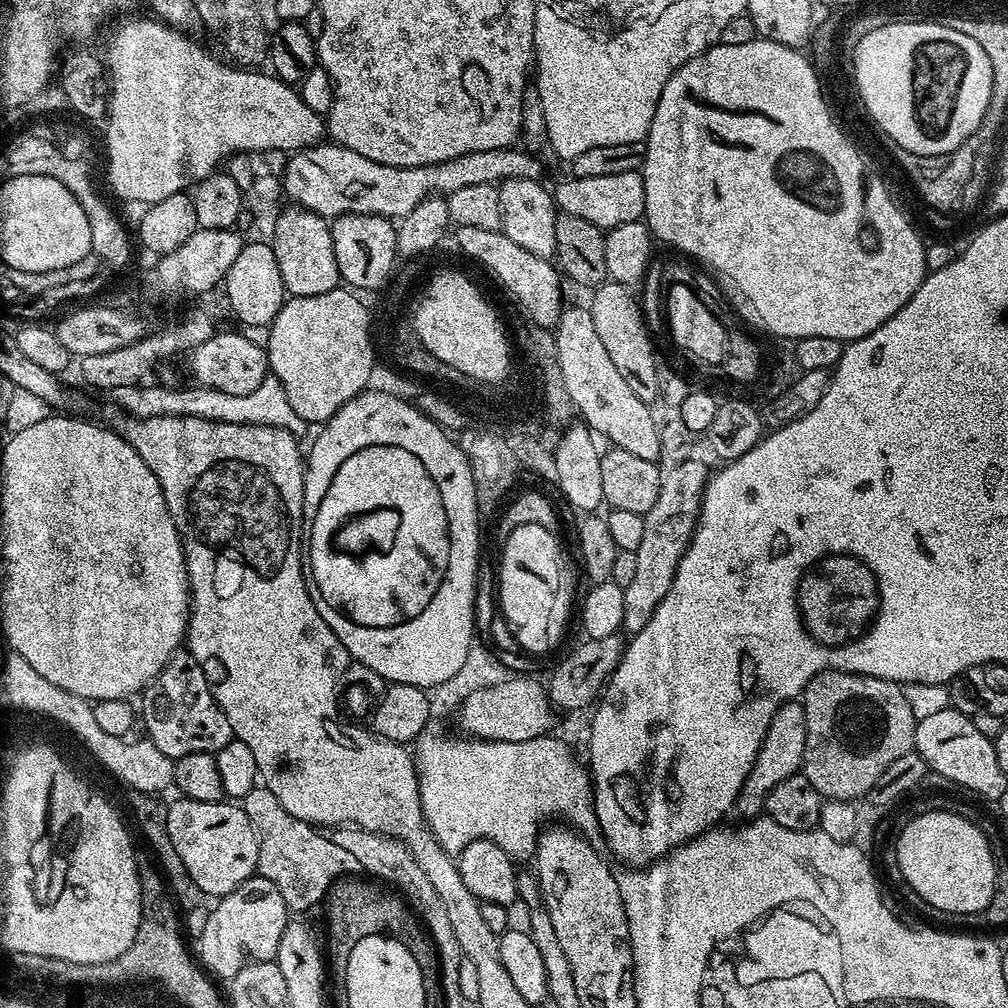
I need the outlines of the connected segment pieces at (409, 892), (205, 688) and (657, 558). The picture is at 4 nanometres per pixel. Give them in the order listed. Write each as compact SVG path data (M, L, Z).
M355 826L333 827L330 835L334 842L338 842L338 846L350 850L350 854L354 854L354 858L358 858L361 869L369 877L391 886L419 913L424 927L431 934L432 940L440 952L440 978L448 978L448 972L458 972L462 959L458 937L455 936L454 929L446 918L446 909L442 906L442 901L439 900L434 886L426 878L426 873L418 866L418 862L414 860L414 854L408 847L401 840L395 840L392 836L383 836L380 832L371 832Z
M178 650L168 659L164 669L144 689L142 699L144 699L144 708L142 704L142 728L144 724L145 730L148 731L145 732L147 739L152 740L154 746L158 746L158 750L162 750L162 754L173 758L194 754L195 752L215 754L234 738L230 722L226 722L226 714L222 714L222 710L206 682L206 674L202 674L202 666L198 666L194 654L190 654L187 650Z
M699 458L669 468L661 477L658 499L644 515L645 533L642 534L641 545L636 551L638 558L636 577L630 586L624 588L623 631L627 635L639 633L669 593L677 567L692 540L700 516L703 492L709 479L710 471L708 472L707 466Z

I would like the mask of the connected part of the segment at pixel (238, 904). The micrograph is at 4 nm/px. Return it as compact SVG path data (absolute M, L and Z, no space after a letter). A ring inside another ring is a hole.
M259 874L251 876L213 904L216 905L211 905L206 930L202 930L198 938L198 960L217 981L231 982L242 966L276 959L278 942L282 942L282 930L286 930L290 910L274 882Z

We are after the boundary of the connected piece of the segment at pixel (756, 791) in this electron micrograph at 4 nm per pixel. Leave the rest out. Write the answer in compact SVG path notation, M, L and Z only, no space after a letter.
M789 702L783 704L780 710L774 714L770 730L766 730L766 738L762 750L758 754L758 758L754 762L754 766L750 770L748 780L742 786L742 790L736 799L735 815L744 817L740 818L756 818L764 812L764 799L772 790L774 790L782 782L786 782L786 778L797 775L804 767L804 751L806 750L806 718L804 717L804 706L800 702Z

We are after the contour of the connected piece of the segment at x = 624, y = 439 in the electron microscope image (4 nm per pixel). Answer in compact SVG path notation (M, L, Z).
M565 307L554 329L558 348L558 363L562 366L563 381L579 419L593 433L605 436L609 445L627 450L637 458L659 461L660 424L652 417L652 408L626 383L626 378L614 366L610 354L602 347L594 318L587 307Z

